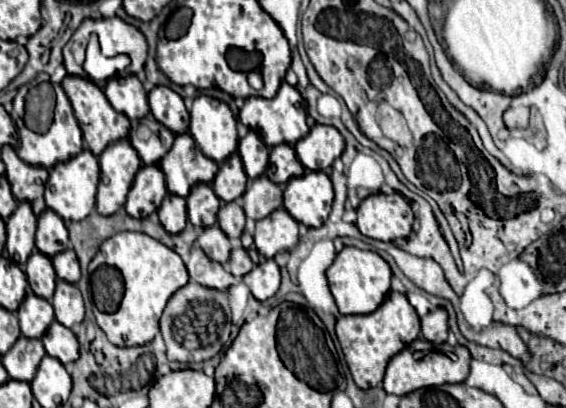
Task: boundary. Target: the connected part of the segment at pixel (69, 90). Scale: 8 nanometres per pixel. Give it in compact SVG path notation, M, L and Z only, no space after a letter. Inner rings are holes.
M66 75L62 81L62 87L72 103L72 109L76 113L76 119L80 123L82 135L84 135L84 147L88 151L92 151L96 157L110 145L116 143L120 139L126 139L130 133L130 121L126 115L118 113L106 99L106 95L88 79L80 79L80 77L70 77Z

